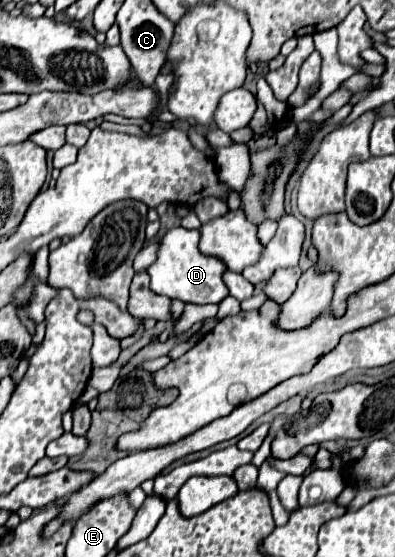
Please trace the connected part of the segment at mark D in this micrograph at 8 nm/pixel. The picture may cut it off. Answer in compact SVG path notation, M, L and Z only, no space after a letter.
M175 227L165 233L161 239L161 249L157 261L147 269L151 275L151 289L157 295L165 295L171 299L181 299L185 303L221 303L227 295L229 289L223 281L223 273L227 271L227 265L209 255L201 255L199 251L199 229L185 229L185 227Z

